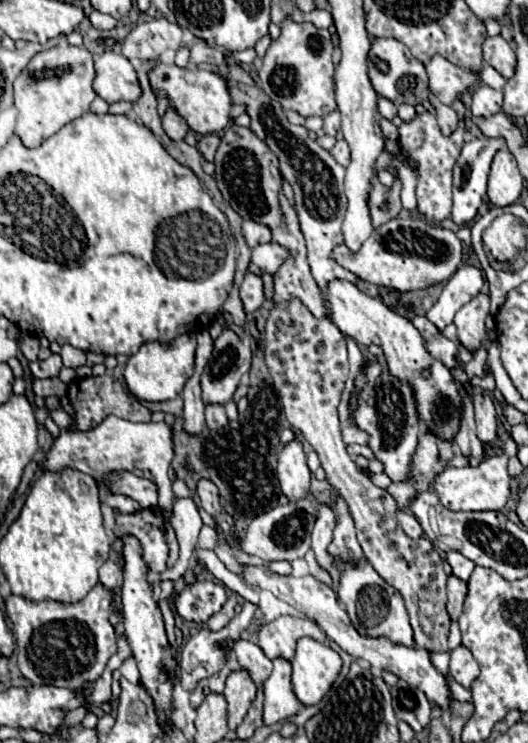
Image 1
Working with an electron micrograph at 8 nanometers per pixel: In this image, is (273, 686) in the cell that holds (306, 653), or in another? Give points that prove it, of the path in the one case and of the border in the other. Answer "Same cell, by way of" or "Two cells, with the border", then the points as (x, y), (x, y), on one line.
Two cells, with the border (291, 660), (293, 671), (291, 678), (292, 689), (294, 690), (296, 697), (298, 697), (303, 706)

